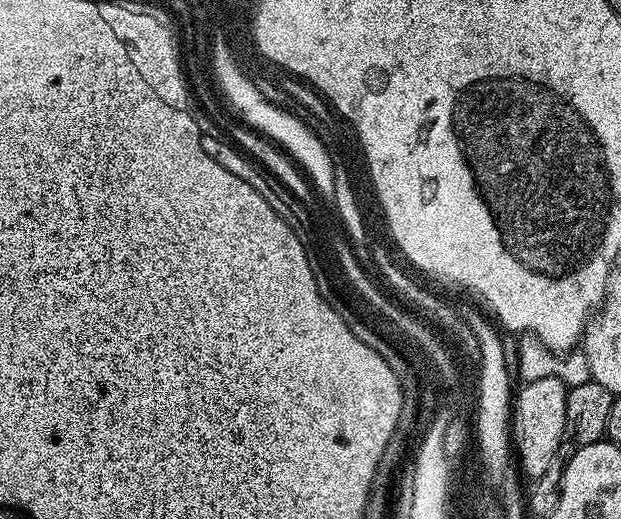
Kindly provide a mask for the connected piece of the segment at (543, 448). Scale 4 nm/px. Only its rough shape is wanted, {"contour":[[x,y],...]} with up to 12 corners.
{"contour":[[567,385],[517,389],[510,431],[526,478],[548,470],[567,439]]}

